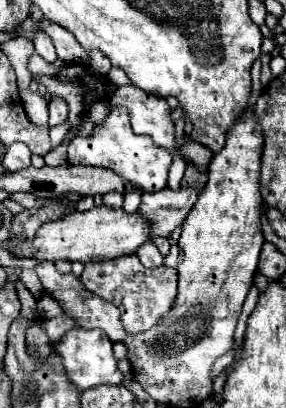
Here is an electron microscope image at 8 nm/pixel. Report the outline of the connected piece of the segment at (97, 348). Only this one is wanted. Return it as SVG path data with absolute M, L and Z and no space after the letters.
M74 328L64 338L60 338L56 350L62 356L68 378L80 390L88 390L88 388L100 386L100 384L122 384L122 380L124 380L124 374L120 372L118 360L114 358L114 352L112 352L112 342L108 340L108 336L102 330Z

